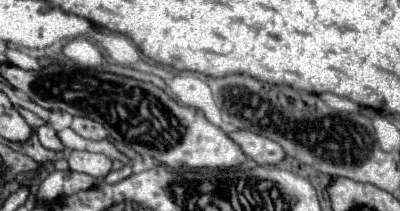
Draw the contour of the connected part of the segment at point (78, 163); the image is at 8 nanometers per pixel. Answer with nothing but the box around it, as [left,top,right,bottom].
[67,150,111,176]

